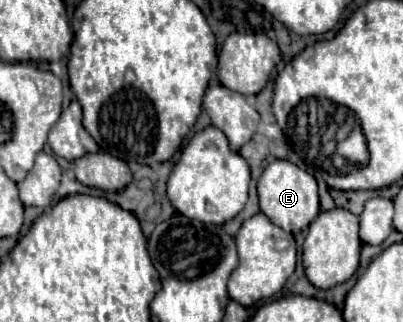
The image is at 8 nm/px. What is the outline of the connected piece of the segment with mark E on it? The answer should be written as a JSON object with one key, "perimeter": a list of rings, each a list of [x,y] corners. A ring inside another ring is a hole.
{"perimeter":[[[276,159],[264,169],[264,173],[258,181],[258,197],[260,197],[262,213],[268,215],[268,219],[272,219],[272,223],[276,223],[278,227],[282,227],[288,233],[300,233],[320,213],[316,179],[286,159]]]}

